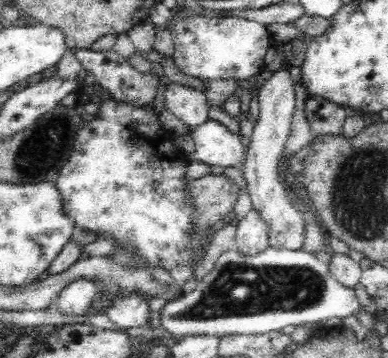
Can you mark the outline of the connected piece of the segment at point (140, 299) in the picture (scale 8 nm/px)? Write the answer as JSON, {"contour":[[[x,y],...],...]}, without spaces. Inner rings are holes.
{"contour":[[[141,292],[119,294],[119,298],[115,298],[113,304],[105,312],[117,328],[127,330],[127,328],[137,328],[137,326],[147,326],[147,320],[151,316],[147,300],[149,296]]]}

